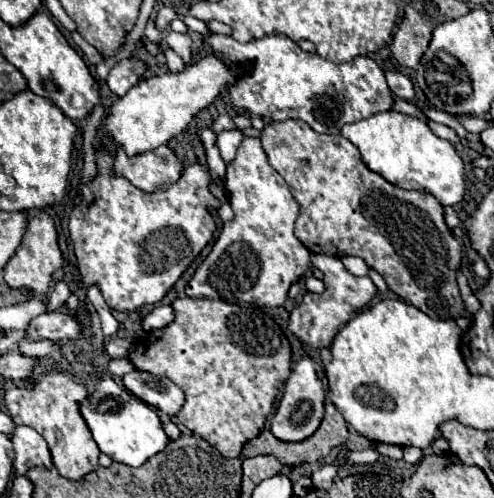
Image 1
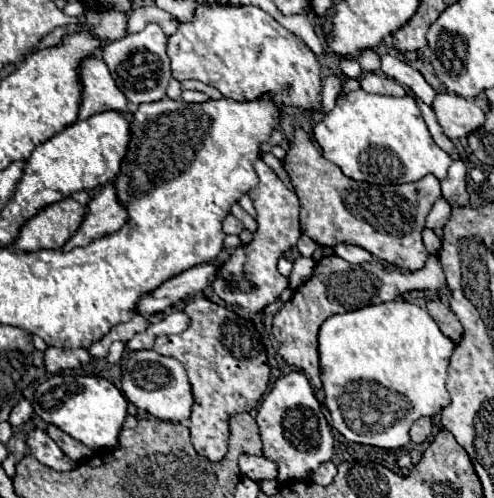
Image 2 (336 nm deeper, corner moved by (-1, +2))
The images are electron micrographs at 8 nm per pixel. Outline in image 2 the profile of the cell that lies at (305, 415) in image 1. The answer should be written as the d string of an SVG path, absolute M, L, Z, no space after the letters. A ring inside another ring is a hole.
M291 371L289 375L281 375L271 391L263 397L263 403L255 415L263 457L277 465L277 481L305 481L311 471L317 471L321 463L333 457L333 433L327 425L321 405L313 395L313 389L307 377L299 371Z

